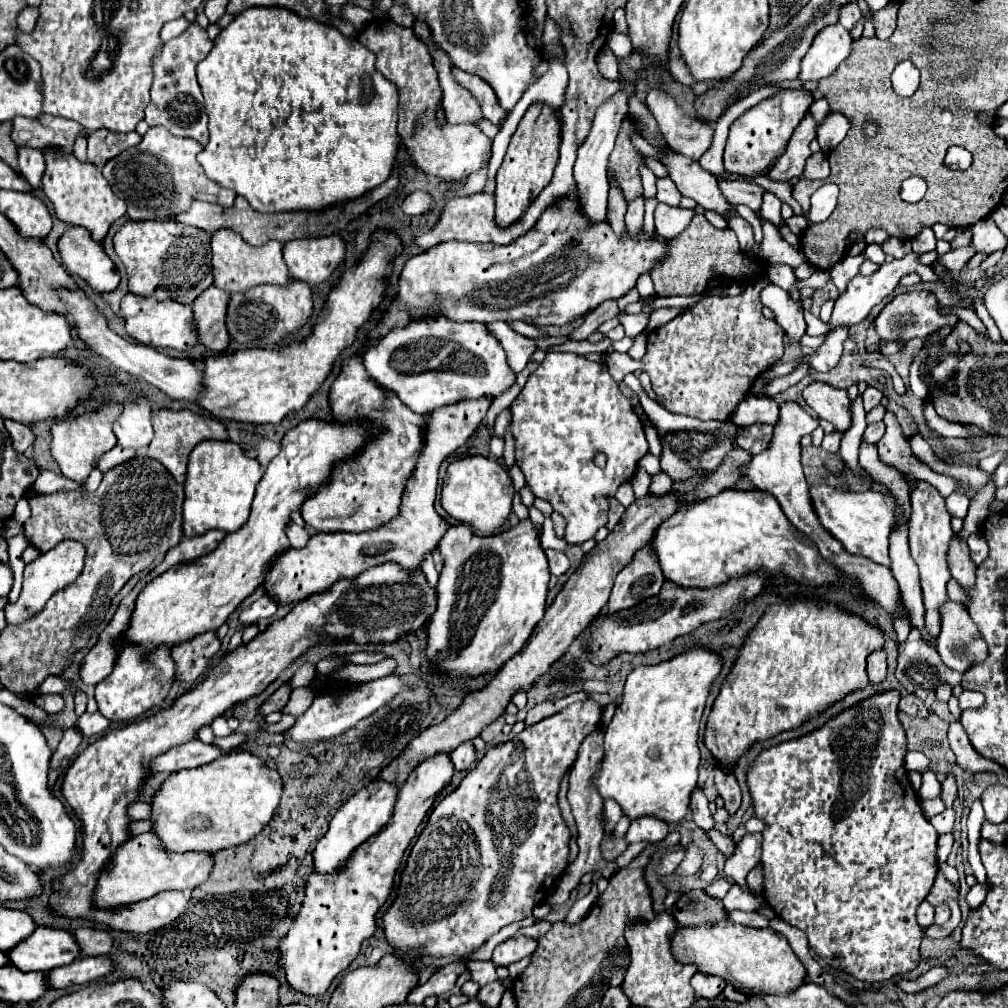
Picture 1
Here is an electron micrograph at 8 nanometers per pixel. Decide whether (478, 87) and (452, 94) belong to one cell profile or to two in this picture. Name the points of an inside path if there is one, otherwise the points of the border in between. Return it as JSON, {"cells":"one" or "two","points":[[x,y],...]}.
{"cells":"two","points":[[453,67],[451,74],[454,81],[461,85],[462,89],[469,91],[473,95],[483,113],[483,118]]}

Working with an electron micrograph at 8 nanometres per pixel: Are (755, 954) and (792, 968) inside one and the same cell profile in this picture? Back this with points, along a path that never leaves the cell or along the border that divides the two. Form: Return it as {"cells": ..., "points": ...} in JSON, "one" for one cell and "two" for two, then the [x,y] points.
{"cells":"one","points":[[773,970]]}

